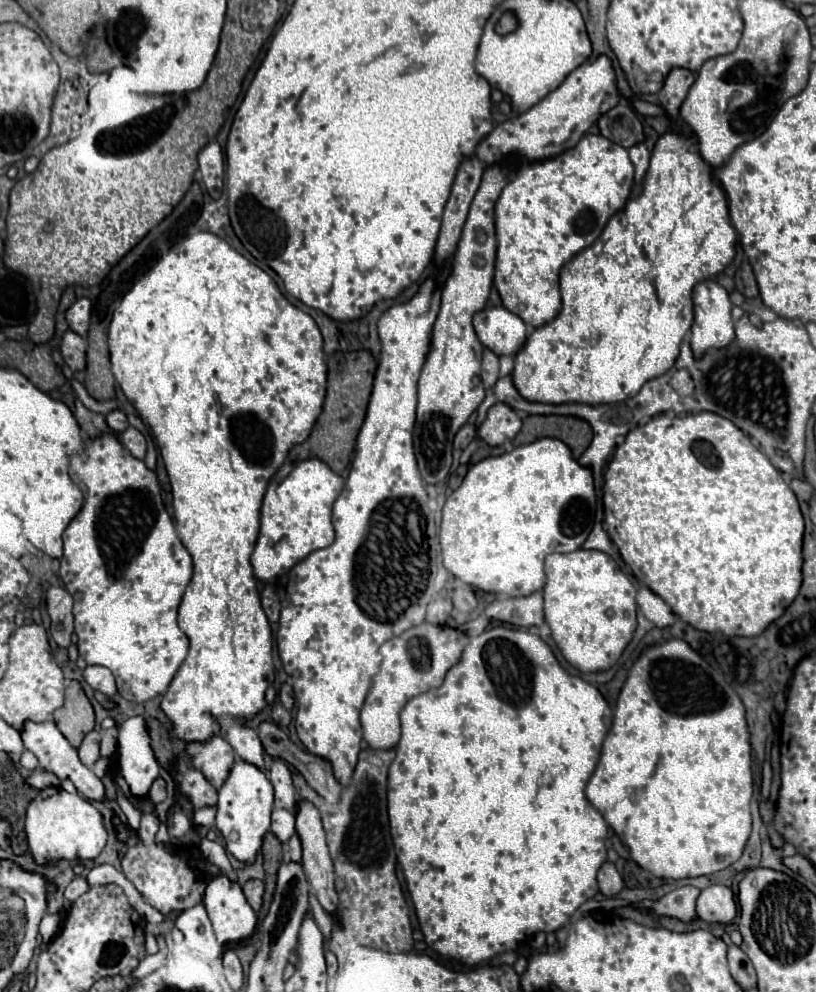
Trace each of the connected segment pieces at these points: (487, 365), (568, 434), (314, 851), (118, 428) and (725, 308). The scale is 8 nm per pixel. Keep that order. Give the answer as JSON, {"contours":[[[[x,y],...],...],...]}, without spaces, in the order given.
{"contours":[[[[491,350],[483,352],[483,360],[481,360],[481,380],[485,384],[485,388],[491,388],[499,378],[499,360]]],[[[525,416],[523,428],[515,436],[515,446],[523,442],[533,442],[539,436],[557,436],[561,438],[571,450],[573,456],[579,458],[593,438],[591,426],[575,416]]],[[[297,800],[297,812],[295,812],[295,830],[297,830],[297,836],[301,840],[301,848],[303,848],[303,866],[305,866],[305,874],[309,878],[309,884],[317,896],[317,900],[321,902],[321,906],[333,914],[339,906],[339,898],[337,898],[337,892],[335,892],[335,886],[333,886],[333,878],[335,878],[335,872],[333,872],[333,862],[329,858],[329,852],[327,852],[327,842],[325,842],[325,832],[323,832],[323,826],[321,826],[321,818],[319,818],[319,810],[307,802],[307,800]]],[[[121,410],[109,412],[109,414],[107,414],[107,424],[109,424],[109,428],[111,428],[113,432],[117,432],[117,434],[121,434],[121,432],[129,426],[127,416],[125,416]]],[[[703,280],[693,290],[695,322],[691,326],[691,350],[699,360],[711,348],[725,348],[735,340],[731,300],[717,280]]]]}

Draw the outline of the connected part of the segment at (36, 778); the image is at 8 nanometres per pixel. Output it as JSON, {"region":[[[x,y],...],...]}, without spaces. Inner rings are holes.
{"region":[[[35,770],[33,772],[33,776],[27,780],[31,786],[35,786],[35,788],[47,788],[47,786],[59,786],[59,778],[55,778],[53,774],[47,774],[47,772],[43,772],[43,770]]]}

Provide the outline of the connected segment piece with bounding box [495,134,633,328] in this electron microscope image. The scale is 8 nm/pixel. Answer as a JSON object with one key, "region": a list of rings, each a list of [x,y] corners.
{"region":[[[585,134],[577,146],[547,160],[523,162],[513,180],[503,188],[495,203],[497,252],[495,288],[501,294],[503,306],[517,314],[525,324],[543,326],[561,310],[559,272],[579,250],[591,246],[605,228],[607,220],[625,206],[633,184],[633,164],[623,146],[609,142],[601,134]]]}

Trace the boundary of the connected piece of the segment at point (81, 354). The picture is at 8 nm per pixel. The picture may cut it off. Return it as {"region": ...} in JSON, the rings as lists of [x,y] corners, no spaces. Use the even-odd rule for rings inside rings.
{"region":[[[71,330],[65,332],[63,342],[61,342],[61,354],[63,354],[65,364],[71,370],[85,368],[85,350],[87,350],[87,342],[79,334],[73,334]]]}

